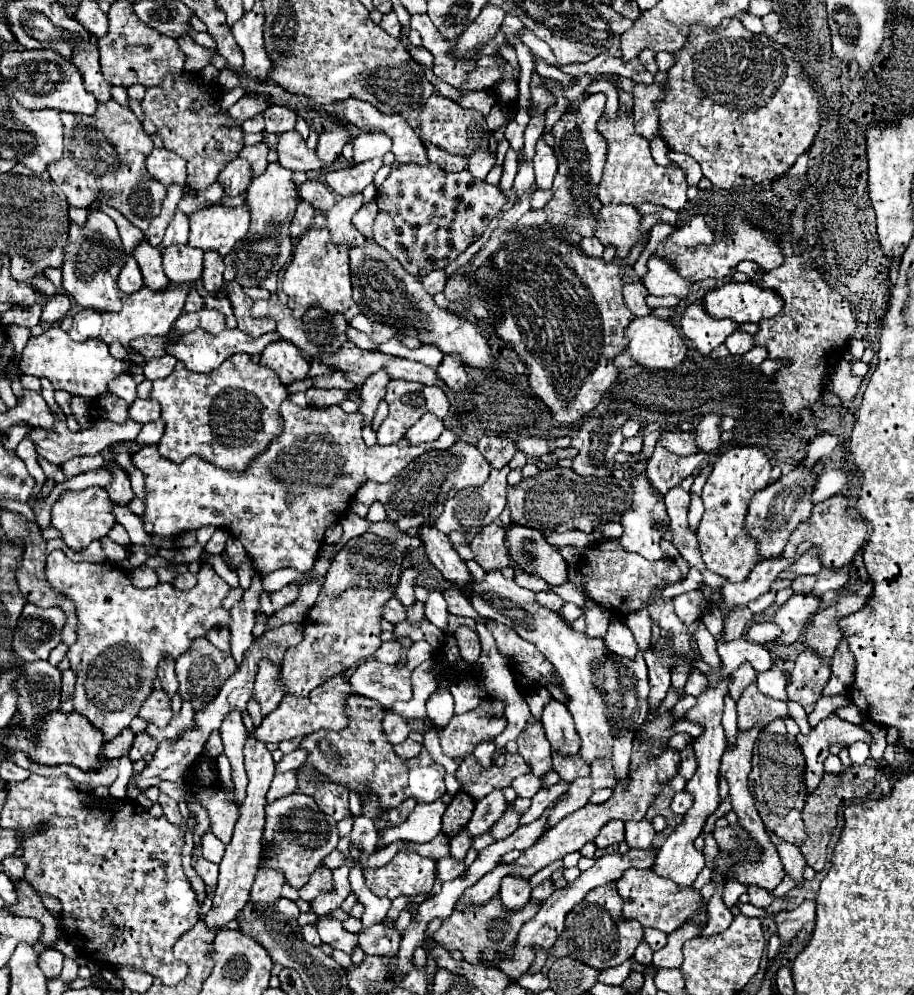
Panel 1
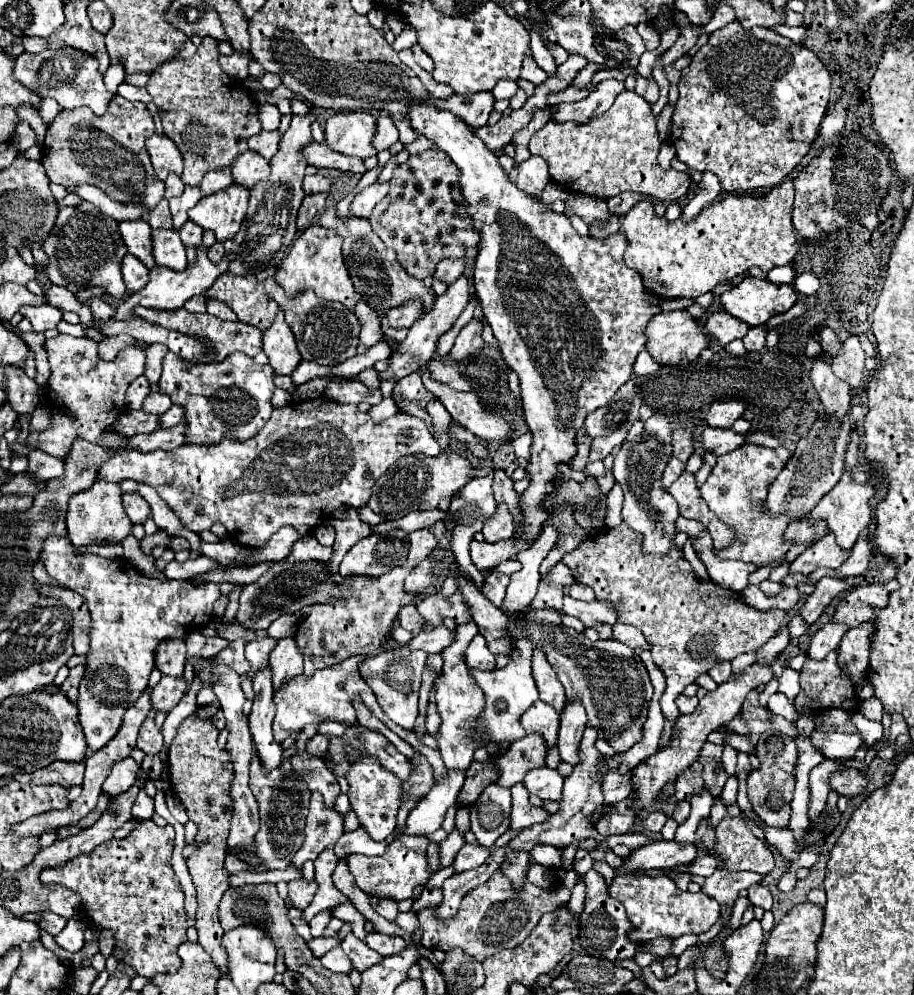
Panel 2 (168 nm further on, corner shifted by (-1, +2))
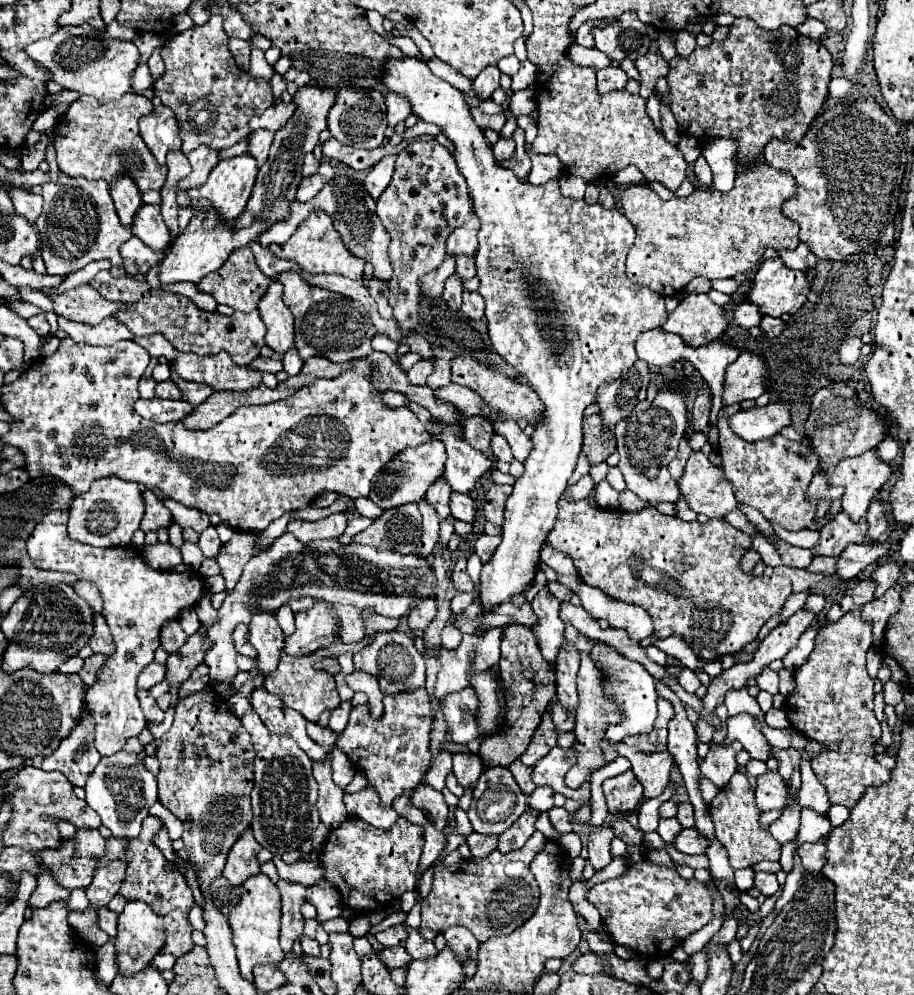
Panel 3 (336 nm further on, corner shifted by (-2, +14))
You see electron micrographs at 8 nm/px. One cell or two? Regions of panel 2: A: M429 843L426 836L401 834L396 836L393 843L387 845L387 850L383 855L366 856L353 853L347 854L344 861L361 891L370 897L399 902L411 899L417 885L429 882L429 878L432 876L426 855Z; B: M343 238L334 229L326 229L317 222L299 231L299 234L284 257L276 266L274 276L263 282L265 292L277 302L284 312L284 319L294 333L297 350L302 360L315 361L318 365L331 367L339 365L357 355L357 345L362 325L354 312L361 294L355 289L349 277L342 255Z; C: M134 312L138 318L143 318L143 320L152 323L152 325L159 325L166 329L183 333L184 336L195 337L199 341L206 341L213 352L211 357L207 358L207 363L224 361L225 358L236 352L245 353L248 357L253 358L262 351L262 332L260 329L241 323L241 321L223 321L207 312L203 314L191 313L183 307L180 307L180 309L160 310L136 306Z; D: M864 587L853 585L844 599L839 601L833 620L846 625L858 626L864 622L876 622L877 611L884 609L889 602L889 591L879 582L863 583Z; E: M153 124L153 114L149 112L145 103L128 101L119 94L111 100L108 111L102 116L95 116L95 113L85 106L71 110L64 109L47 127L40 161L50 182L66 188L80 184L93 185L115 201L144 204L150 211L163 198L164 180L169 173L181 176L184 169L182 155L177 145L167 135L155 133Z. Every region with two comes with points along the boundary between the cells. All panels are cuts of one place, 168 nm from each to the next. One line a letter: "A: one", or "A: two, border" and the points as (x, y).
A: one
B: two, border (274, 276), (274, 280), (289, 296), (310, 288), (321, 298), (339, 301), (353, 310)
C: one
D: one
E: two, border (155, 133), (144, 141), (144, 147), (150, 158), (154, 173), (163, 181)

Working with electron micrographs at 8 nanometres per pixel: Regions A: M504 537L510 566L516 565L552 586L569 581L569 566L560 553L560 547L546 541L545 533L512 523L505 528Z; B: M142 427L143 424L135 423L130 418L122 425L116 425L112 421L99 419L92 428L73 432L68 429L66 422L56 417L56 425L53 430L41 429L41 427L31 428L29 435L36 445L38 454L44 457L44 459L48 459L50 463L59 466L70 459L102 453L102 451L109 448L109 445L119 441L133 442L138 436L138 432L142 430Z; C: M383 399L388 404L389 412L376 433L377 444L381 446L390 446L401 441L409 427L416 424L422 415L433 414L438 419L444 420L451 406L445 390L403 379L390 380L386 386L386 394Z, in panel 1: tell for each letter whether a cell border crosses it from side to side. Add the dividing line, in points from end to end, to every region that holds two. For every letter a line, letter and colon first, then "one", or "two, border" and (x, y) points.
A: one
B: one
C: one

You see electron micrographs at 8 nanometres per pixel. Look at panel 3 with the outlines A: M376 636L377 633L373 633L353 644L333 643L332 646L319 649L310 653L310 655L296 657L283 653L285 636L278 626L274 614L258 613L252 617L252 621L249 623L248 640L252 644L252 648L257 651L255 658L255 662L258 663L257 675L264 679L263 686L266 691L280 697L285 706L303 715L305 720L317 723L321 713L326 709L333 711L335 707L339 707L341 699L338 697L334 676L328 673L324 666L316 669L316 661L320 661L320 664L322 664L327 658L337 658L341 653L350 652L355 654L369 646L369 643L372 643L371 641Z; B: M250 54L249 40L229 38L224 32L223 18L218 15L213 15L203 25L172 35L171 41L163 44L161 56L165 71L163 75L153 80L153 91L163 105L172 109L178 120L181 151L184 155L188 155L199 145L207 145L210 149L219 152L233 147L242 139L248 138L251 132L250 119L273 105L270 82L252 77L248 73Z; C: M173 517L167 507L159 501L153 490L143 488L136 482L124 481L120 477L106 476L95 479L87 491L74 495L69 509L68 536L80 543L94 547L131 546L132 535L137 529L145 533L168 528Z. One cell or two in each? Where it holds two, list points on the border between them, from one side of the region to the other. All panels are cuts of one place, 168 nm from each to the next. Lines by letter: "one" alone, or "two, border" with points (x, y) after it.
A: two, border (282, 652), (279, 655), (275, 669), (265, 680)
B: two, border (229, 38), (227, 46), (231, 56), (246, 70)
C: two, border (143, 488), (141, 496), (144, 509), (140, 527)

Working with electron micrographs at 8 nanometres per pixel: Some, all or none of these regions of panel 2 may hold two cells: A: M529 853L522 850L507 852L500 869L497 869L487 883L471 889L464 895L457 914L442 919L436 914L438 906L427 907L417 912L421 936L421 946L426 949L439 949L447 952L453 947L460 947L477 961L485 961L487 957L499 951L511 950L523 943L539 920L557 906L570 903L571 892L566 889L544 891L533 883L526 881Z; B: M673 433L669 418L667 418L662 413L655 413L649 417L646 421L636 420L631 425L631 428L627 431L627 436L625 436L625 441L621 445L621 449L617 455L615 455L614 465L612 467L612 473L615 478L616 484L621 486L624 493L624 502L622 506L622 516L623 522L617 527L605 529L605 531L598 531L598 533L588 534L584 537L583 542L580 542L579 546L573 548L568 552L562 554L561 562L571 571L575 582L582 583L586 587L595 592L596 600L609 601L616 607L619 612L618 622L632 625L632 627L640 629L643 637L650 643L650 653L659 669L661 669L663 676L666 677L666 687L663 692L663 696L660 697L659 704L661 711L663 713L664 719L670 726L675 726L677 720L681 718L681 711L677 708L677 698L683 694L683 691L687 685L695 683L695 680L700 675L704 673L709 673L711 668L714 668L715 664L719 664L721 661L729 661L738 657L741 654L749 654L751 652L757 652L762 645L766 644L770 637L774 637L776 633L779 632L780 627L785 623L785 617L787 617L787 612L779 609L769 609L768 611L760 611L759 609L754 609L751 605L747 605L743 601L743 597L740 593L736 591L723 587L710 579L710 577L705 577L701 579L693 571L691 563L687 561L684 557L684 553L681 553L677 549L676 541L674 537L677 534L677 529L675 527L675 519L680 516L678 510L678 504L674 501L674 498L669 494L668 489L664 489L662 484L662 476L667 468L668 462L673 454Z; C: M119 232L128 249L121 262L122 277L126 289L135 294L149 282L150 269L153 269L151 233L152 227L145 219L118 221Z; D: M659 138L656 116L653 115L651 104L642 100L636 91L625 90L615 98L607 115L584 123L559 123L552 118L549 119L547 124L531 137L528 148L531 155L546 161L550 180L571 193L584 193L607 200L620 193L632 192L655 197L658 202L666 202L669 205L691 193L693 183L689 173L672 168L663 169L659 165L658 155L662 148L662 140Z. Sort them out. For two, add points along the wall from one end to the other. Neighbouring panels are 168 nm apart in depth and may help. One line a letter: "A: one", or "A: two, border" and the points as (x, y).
A: two, border (500, 869), (516, 887), (526, 881)
B: two, border (623, 522), (642, 537), (643, 552), (664, 553), (673, 540)
C: two, border (128, 253), (133, 254), (149, 270)
D: one

